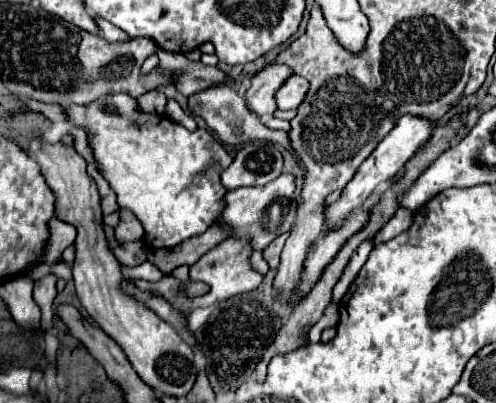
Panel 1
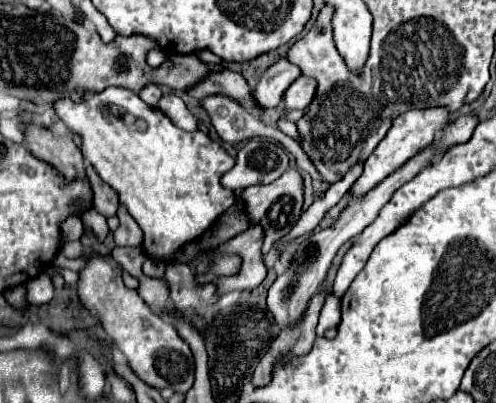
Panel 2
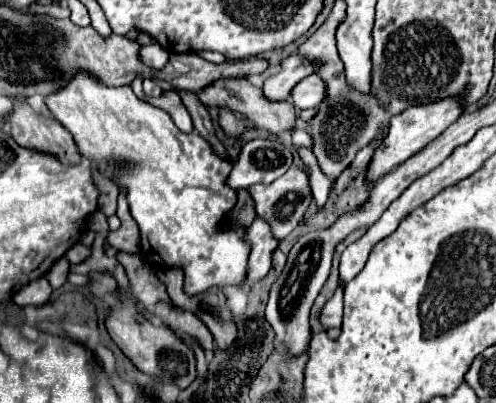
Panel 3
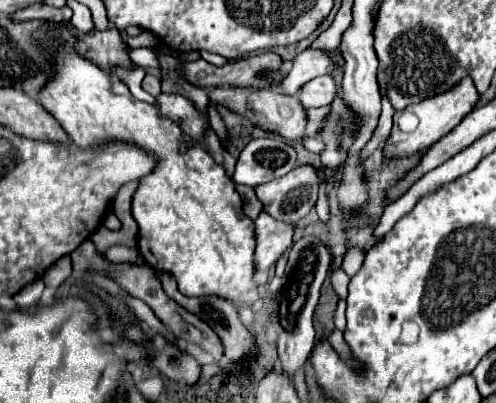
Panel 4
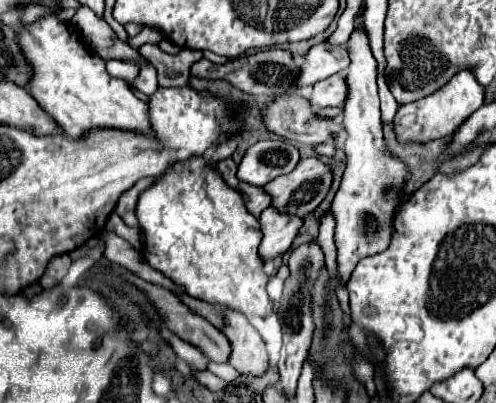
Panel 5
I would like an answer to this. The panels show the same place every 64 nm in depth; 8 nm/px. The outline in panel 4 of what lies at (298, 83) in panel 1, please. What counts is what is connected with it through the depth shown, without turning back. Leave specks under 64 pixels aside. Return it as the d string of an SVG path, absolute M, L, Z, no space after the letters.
M318 76L306 82L298 92L298 100L304 108L328 106L332 102L332 96L336 96L336 82L332 76Z

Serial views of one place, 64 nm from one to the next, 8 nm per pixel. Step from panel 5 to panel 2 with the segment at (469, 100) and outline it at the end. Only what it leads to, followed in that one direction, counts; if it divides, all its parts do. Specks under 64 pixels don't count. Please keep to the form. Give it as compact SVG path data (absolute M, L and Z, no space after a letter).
M430 108L430 110L408 110L408 112L400 114L392 122L392 128L388 130L388 136L384 136L384 140L378 144L378 148L372 152L372 156L368 156L368 160L364 162L364 170L362 170L360 178L348 190L350 198L358 200L358 198L366 196L368 190L378 186L386 176L396 172L404 162L408 162L418 152L422 152L428 144L434 142L436 134L444 128L446 122L448 122L448 112L444 112L444 108L438 108L438 110L436 108Z

